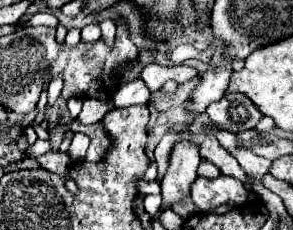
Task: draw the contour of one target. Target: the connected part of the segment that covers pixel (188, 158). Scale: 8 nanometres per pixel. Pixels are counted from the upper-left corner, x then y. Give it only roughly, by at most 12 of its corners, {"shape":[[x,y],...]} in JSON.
{"shape":[[187,141],[173,147],[161,181],[165,205],[189,197],[201,163]]}

